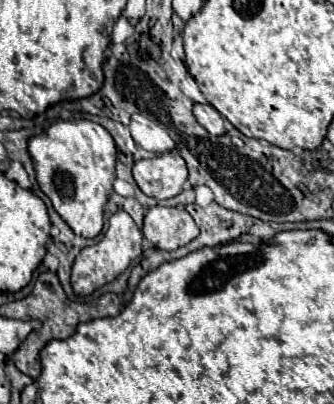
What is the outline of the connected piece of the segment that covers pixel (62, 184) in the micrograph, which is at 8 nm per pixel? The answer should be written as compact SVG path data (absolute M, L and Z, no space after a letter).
M91 119L57 121L45 133L29 139L29 155L41 191L51 199L61 219L81 237L97 237L103 229L103 209L115 179L115 153L111 133Z

